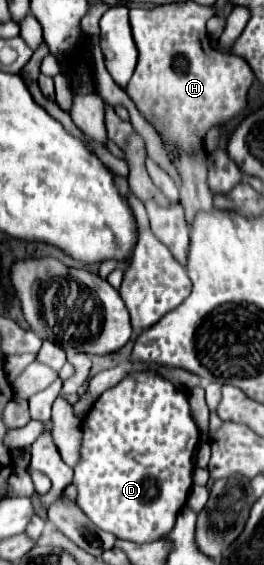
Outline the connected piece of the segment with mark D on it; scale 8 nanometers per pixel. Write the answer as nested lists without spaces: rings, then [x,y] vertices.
[[[130,372],[120,384],[116,384],[114,388],[106,390],[92,406],[90,414],[86,416],[86,420],[82,422],[82,432],[84,432],[84,440],[82,440],[82,458],[80,464],[74,468],[74,484],[78,488],[78,506],[84,510],[84,514],[102,530],[112,532],[116,538],[128,540],[128,542],[136,542],[136,544],[146,544],[146,542],[156,542],[164,536],[170,534],[174,522],[176,522],[176,514],[182,510],[182,506],[188,500],[190,488],[192,488],[192,472],[194,472],[194,452],[196,446],[200,442],[200,430],[192,418],[190,412],[190,404],[188,398],[182,390],[178,390],[172,382],[164,380],[162,376],[158,376],[156,372]]]

